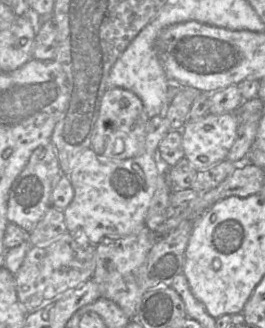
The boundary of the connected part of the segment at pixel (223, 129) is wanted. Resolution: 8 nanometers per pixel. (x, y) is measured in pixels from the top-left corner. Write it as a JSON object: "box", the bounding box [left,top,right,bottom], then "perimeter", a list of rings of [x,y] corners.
{"box":[181,112,240,171],"perimeter":[[[233,112],[221,115],[208,113],[196,120],[186,121],[181,129],[184,157],[197,171],[206,170],[224,161],[237,139],[240,125]]]}

